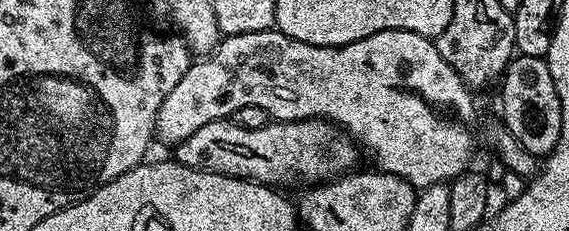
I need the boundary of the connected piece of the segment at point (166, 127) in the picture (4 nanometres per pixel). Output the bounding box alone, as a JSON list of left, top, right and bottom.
[155,29,474,189]

